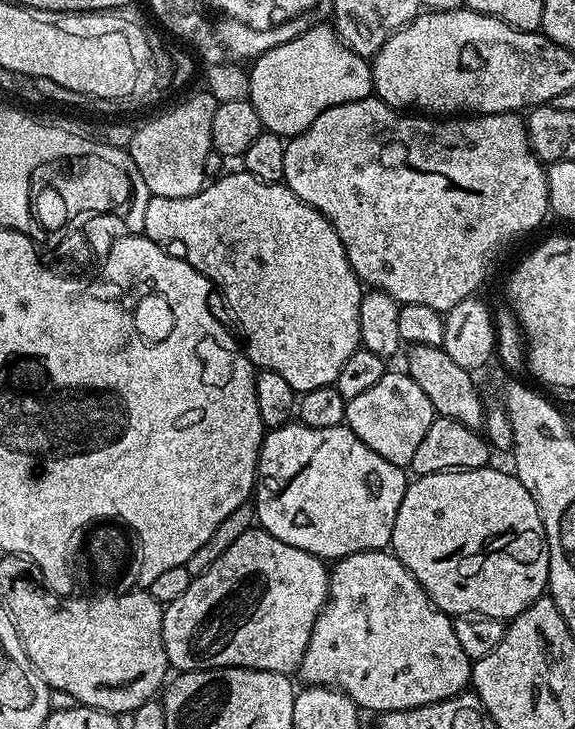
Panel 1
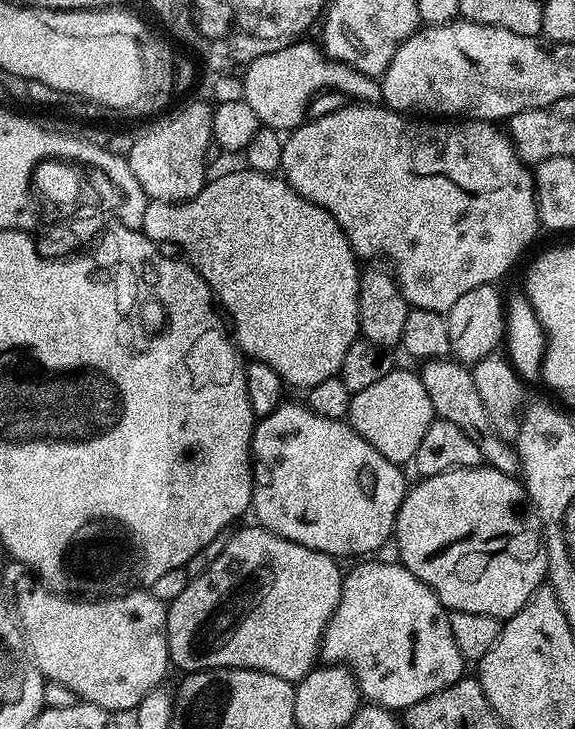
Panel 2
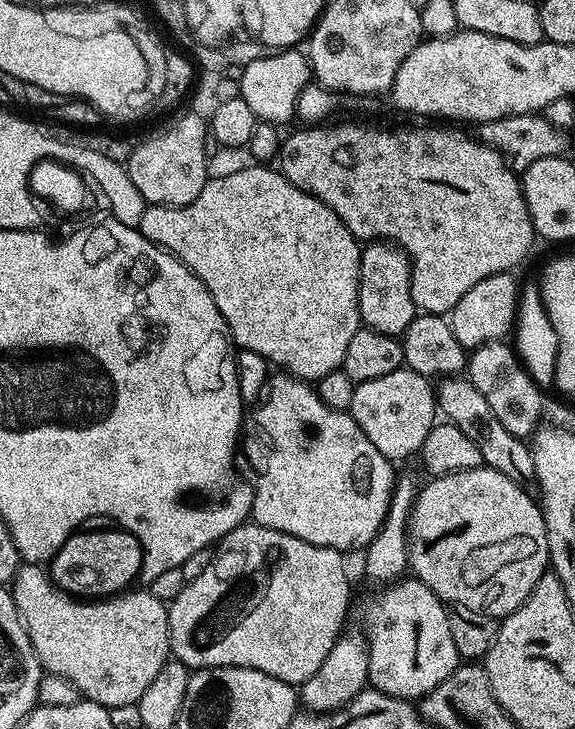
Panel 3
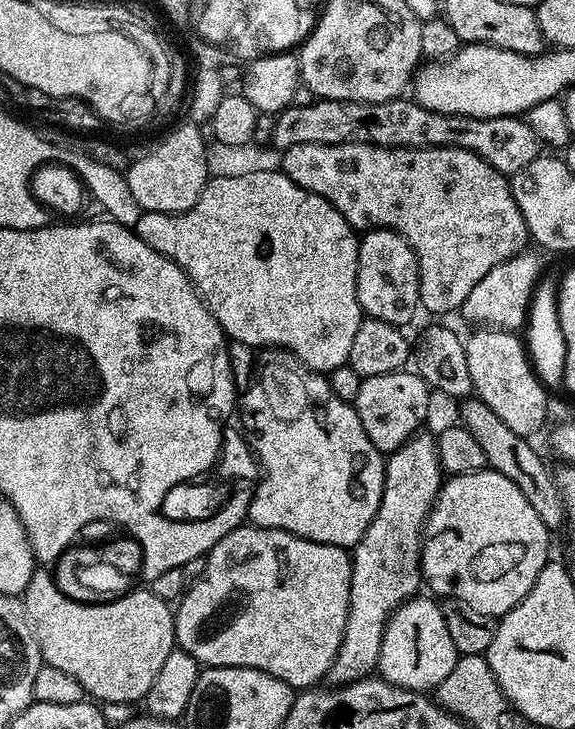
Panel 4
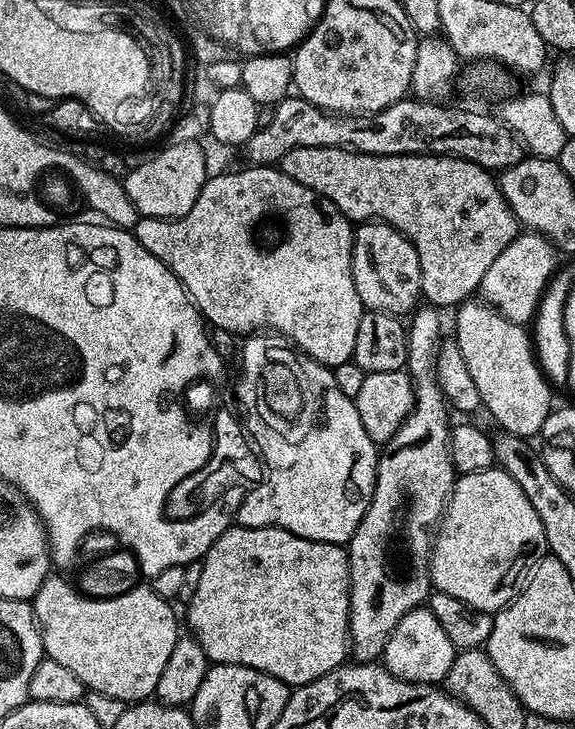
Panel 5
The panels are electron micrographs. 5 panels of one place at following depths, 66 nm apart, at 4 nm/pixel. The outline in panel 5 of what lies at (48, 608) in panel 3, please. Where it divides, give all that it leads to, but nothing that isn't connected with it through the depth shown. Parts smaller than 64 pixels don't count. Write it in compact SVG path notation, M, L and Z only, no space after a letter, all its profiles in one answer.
M49 574L42 582L38 594L33 596L30 601L32 615L36 617L36 627L40 629L40 637L44 643L45 657L58 662L62 666L66 666L66 670L72 671L84 683L85 689L92 691L93 688L100 696L109 696L112 700L128 700L124 702L147 701L156 691L158 678L162 675L164 667L166 667L166 661L170 659L170 650L174 650L174 642L178 635L178 629L176 629L176 612L172 609L173 605L169 601L162 599L151 586L144 586L144 588L142 586L135 586L121 596L96 599L92 596L85 595L84 592L77 590L75 587L72 589L62 577L56 575L60 574Z

